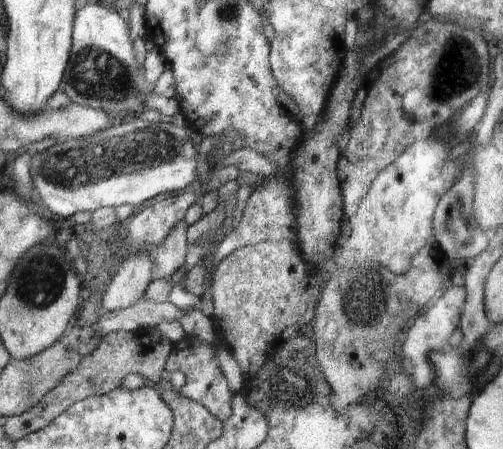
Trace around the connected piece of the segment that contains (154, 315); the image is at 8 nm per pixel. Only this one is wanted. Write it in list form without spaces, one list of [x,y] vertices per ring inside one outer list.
[[[142,297],[129,307],[103,312],[96,324],[97,334],[101,339],[110,332],[156,327],[160,322],[178,320],[191,310],[184,309],[180,313],[179,308],[170,301],[156,304]]]

